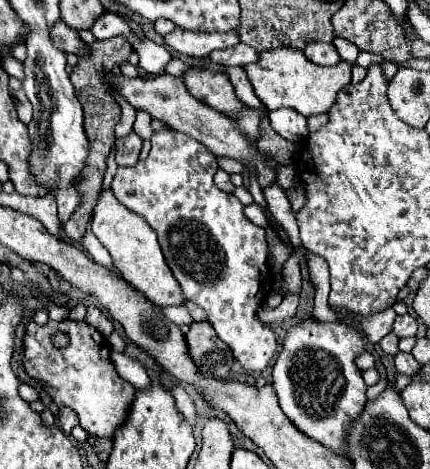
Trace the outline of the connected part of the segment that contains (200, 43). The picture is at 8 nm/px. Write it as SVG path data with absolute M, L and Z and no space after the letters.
M176 28L170 34L164 36L164 44L176 52L188 54L188 56L196 56L196 58L204 58L214 50L222 50L222 48L234 48L236 44L240 44L240 36L238 32L226 32L226 34L202 34L202 32L190 32L190 30L182 30Z

